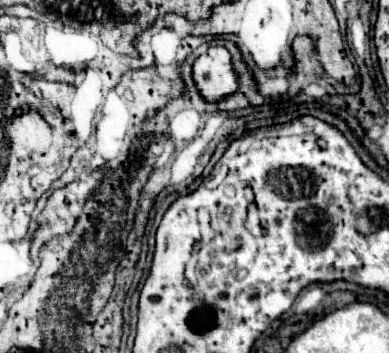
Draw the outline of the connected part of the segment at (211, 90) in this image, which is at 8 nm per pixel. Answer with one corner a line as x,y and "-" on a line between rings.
209,46
193,64
193,80
209,102
233,94
237,90
237,72
231,66
231,54
223,46

